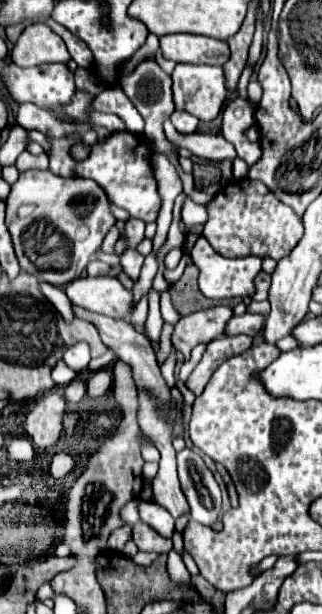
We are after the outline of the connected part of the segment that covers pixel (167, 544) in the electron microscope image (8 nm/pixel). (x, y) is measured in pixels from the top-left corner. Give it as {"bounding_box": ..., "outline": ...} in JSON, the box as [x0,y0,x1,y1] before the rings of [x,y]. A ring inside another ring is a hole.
{"bounding_box":[133,521,173,553],"outline":[[[143,521],[133,523],[133,541],[137,545],[137,551],[155,551],[155,553],[169,553],[173,547],[173,541],[167,537],[161,537],[153,527],[149,527]]]}

